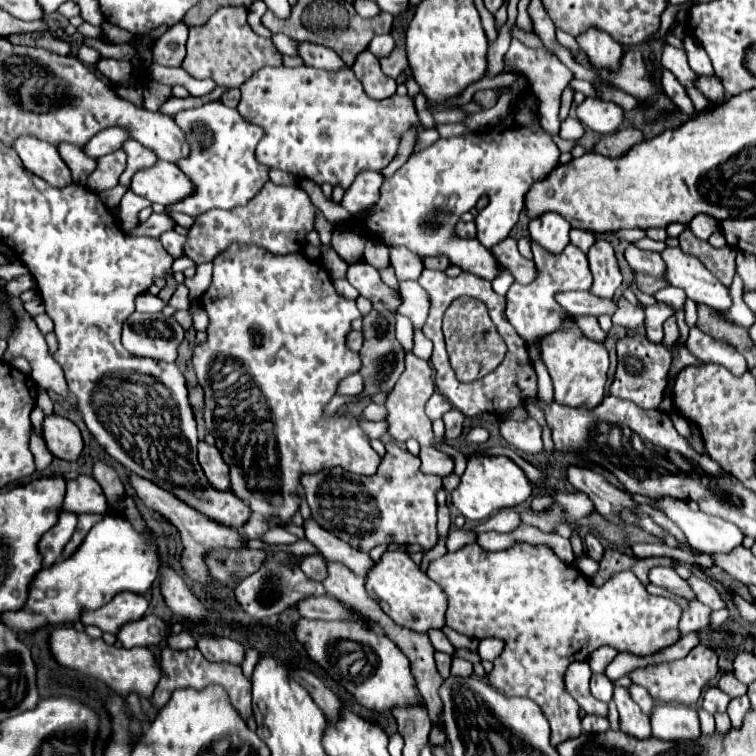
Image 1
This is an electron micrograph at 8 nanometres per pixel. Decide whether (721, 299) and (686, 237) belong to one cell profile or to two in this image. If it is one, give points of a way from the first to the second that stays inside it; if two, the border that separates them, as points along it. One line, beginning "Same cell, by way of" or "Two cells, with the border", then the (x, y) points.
Two cells, with the border (680, 246), (681, 250), (685, 252), (685, 254), (696, 256), (705, 265), (705, 268), (708, 268), (709, 272), (712, 272), (723, 284), (730, 285)

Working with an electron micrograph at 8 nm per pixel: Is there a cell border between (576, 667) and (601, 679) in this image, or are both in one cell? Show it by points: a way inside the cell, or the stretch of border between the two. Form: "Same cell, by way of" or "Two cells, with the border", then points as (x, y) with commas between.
Two cells, with the border (592, 675), (592, 679), (590, 679), (591, 694), (597, 700), (607, 703)

